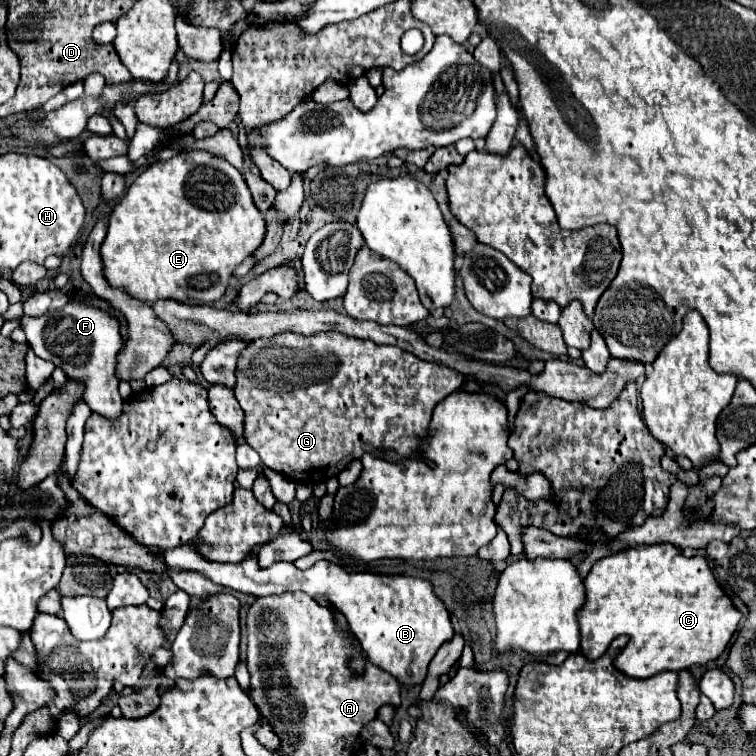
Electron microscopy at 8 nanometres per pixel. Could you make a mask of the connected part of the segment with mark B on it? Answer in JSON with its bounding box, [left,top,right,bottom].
[152,544,454,688]

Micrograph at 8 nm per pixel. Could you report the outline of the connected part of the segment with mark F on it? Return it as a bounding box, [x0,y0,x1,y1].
[20,302,124,420]

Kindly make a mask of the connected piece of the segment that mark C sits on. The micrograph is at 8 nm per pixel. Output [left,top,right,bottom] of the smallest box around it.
[580,544,742,678]

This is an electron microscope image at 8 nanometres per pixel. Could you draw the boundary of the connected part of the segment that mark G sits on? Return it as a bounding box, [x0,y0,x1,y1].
[234,334,464,484]

